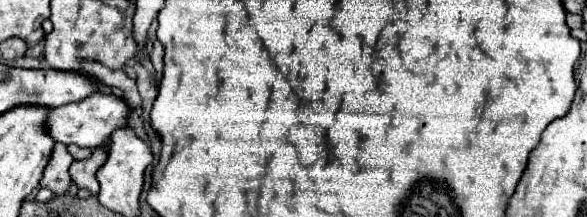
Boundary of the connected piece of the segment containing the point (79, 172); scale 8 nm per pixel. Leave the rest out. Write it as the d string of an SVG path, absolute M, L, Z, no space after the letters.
M95 149L89 159L83 161L73 161L71 165L71 179L77 183L77 187L89 189L91 193L99 191L99 183L95 181L95 173L99 165L103 165L107 151L105 149Z

